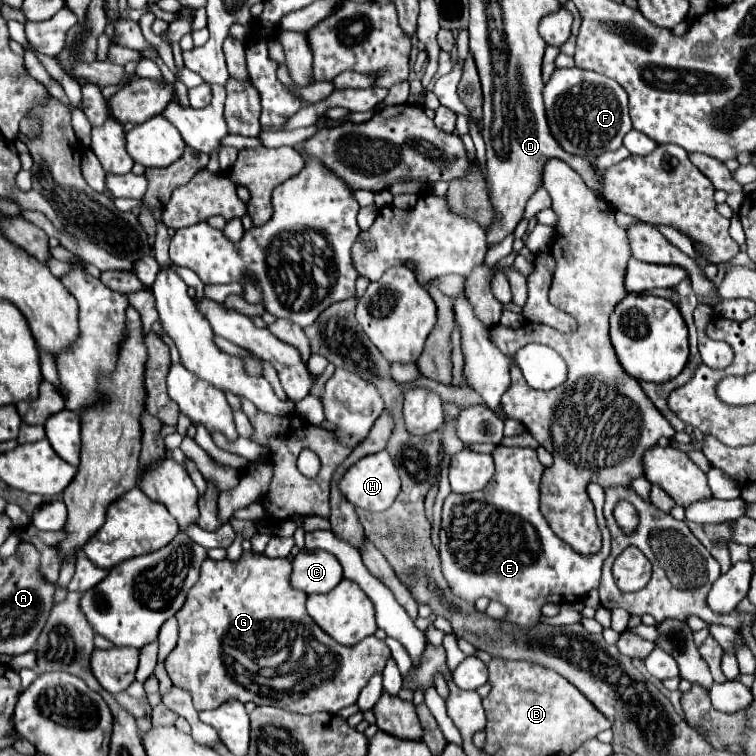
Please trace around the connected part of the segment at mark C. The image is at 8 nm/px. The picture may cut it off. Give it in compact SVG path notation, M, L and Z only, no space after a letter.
M301 550L293 558L291 586L305 594L327 594L343 580L343 568L329 552Z

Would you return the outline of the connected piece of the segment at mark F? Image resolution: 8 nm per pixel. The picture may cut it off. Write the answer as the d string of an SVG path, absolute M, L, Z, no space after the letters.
M557 68L543 88L543 100L545 100L551 134L559 142L559 146L563 146L563 150L567 150L569 154L579 154L583 158L595 160L607 150L617 150L623 142L623 136L631 130L631 118L627 110L627 92L615 80L603 74L583 70L583 68Z

